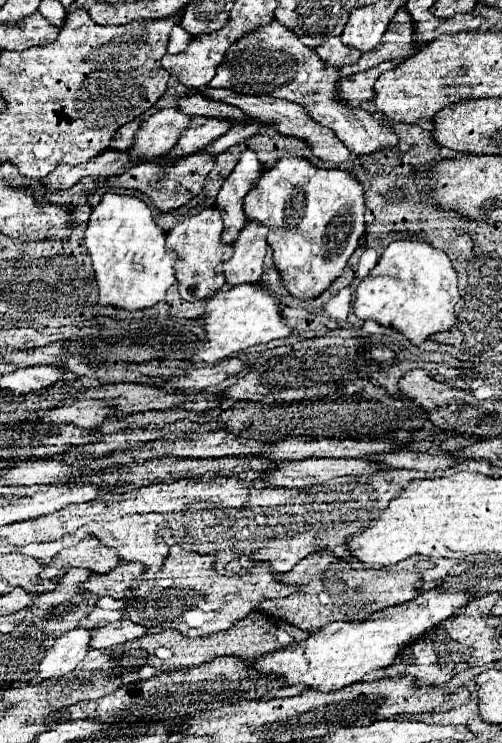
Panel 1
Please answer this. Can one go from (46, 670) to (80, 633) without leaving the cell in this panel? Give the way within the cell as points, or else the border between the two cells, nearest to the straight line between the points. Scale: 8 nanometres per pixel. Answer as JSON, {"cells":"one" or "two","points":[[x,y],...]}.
{"cells":"one","points":[[61,652]]}

